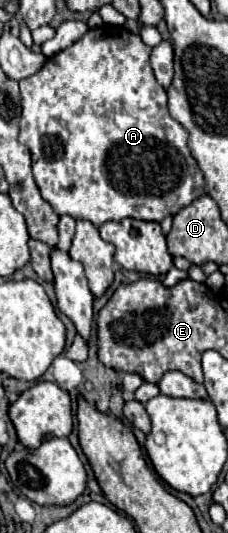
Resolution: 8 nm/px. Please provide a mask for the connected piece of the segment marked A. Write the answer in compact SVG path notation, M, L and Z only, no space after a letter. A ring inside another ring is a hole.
M103 24L99 28L91 28L85 32L85 36L81 40L77 40L73 46L57 52L55 56L51 56L39 72L35 72L29 78L23 78L19 82L21 86L21 132L19 132L19 142L23 146L29 148L31 158L33 158L33 176L35 182L41 190L41 196L53 206L53 210L63 216L73 216L75 220L89 220L93 226L101 226L109 220L123 220L123 218L139 218L139 220L153 220L153 222L161 222L165 216L173 216L175 212L179 212L183 206L191 204L195 198L199 198L199 194L205 192L205 180L203 174L195 162L195 158L191 156L191 150L187 146L187 130L171 118L169 110L167 110L167 92L165 88L155 80L153 70L149 66L149 56L151 56L151 48L147 44L143 44L143 40L139 38L139 34L129 32L123 26L109 26Z

